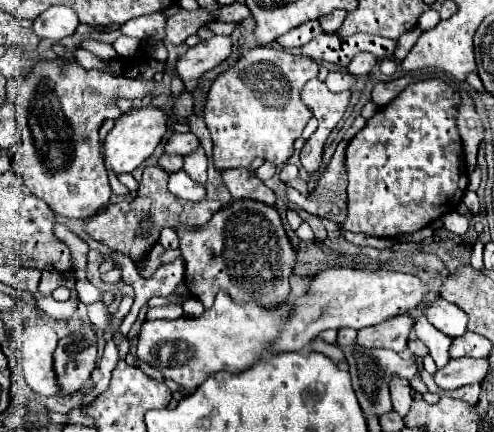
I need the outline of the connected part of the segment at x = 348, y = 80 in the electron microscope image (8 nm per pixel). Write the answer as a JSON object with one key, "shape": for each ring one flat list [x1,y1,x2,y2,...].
{"shape":[[330,70,330,72,328,72,326,86,328,86,330,90,334,90,334,92,350,90,354,84,356,84,356,76,352,76,352,74,346,72,346,70]]}

